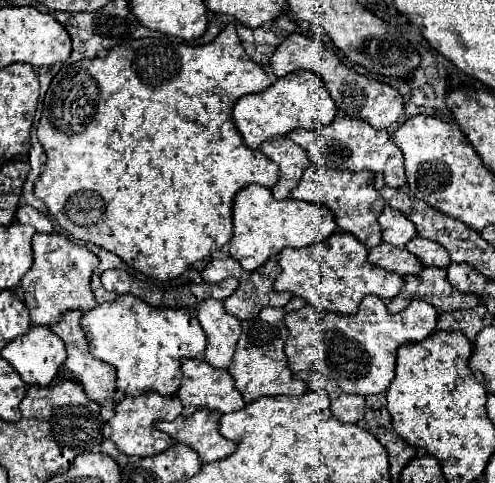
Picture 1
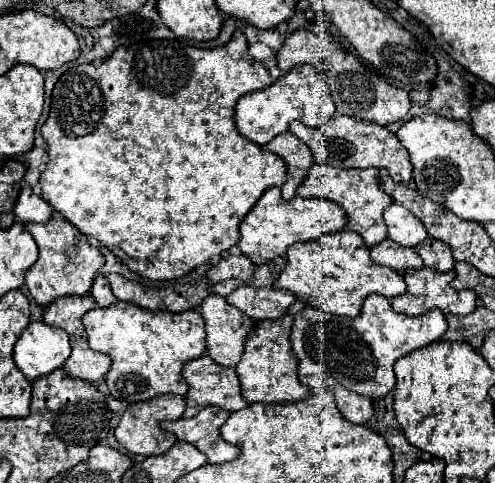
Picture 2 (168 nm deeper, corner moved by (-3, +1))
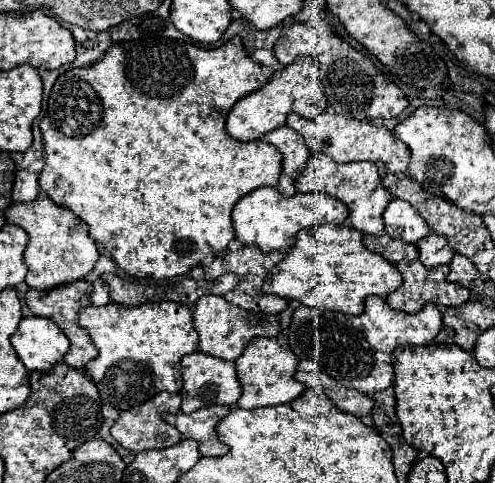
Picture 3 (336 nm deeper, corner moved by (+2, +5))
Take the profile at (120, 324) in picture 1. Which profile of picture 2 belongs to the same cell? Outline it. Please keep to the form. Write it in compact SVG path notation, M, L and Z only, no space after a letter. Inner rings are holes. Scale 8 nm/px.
M115 302L109 308L93 308L83 316L83 326L89 338L89 346L97 352L109 354L111 358L111 370L105 374L105 384L117 400L125 400L127 404L143 402L149 398L155 398L159 394L185 394L187 382L183 382L181 370L185 362L195 360L205 354L205 328L203 328L203 316L197 310L185 310L179 314L173 312L151 312L133 304Z

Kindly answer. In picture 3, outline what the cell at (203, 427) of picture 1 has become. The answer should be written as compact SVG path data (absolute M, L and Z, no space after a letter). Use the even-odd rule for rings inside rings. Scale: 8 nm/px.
M212 404L208 408L200 408L192 414L162 414L162 420L170 426L178 428L184 438L196 440L202 456L224 456L230 452L226 444L222 444L216 436L216 424L230 412L228 406Z

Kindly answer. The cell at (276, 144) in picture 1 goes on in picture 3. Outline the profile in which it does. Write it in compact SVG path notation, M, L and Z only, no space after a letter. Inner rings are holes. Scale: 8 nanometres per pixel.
M282 126L282 128L268 132L264 136L264 140L270 142L272 146L276 146L280 150L280 154L284 156L282 158L282 174L280 174L280 182L278 182L280 194L294 196L296 194L294 180L304 170L306 160L310 156L310 150L308 150L304 138L296 130Z

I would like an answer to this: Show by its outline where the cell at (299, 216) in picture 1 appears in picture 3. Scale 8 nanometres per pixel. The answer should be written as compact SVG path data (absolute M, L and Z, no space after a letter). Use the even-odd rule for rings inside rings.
M258 188L246 194L232 210L232 224L236 230L236 238L244 246L258 246L264 254L272 250L288 252L294 244L296 234L302 228L312 228L320 224L344 224L346 218L348 218L346 204L342 204L332 196L320 192L304 192L286 198L276 188Z

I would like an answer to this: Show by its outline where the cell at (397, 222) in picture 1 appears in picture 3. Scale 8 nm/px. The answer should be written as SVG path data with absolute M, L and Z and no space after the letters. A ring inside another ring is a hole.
M396 198L384 210L384 226L390 238L410 242L410 244L430 234L430 228L424 222L424 218L420 218L420 214L408 202Z

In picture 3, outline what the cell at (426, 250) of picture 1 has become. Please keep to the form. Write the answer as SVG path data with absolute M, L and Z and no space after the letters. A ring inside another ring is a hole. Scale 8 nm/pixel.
M434 232L428 234L426 238L418 240L416 242L416 248L420 252L420 262L426 268L448 264L452 260L452 256L454 256L454 252L450 250L450 246L446 244L446 238L444 236L438 236Z

